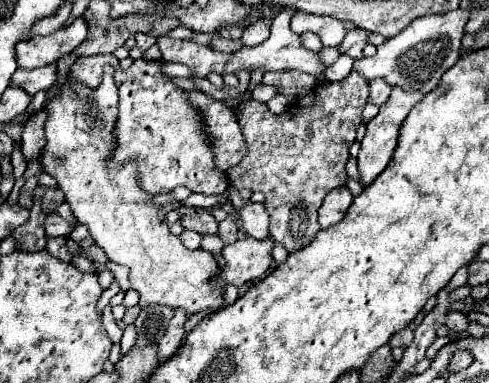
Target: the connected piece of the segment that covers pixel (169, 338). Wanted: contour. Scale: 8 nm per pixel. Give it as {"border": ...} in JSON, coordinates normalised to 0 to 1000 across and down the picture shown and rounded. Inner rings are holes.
{"border":[[[362,809],[358,825],[354,825],[354,836],[342,851],[337,877],[325,888],[325,903],[321,903],[321,935],[325,935],[325,945],[346,940],[358,924],[358,914],[366,909],[374,867],[378,867],[374,862],[378,841],[382,841],[382,820],[374,809]]]}

